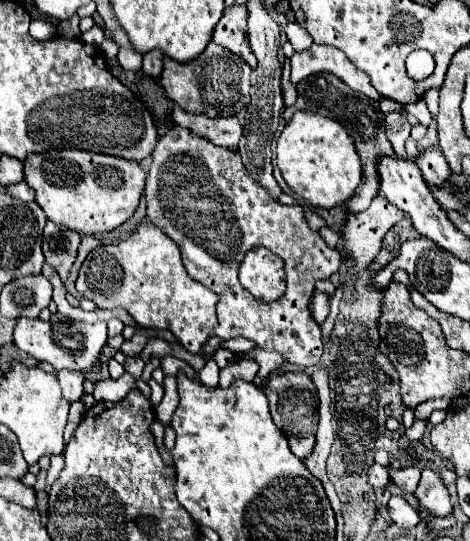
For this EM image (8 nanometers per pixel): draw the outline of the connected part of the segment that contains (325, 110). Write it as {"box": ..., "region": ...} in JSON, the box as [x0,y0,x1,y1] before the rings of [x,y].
{"box":[282,73,394,213],"region":[[[314,73],[310,77],[306,77],[304,81],[300,81],[296,85],[296,89],[298,89],[298,101],[294,105],[290,105],[288,109],[284,109],[284,113],[282,113],[284,121],[288,123],[296,111],[312,111],[322,117],[338,121],[348,131],[348,135],[356,143],[356,151],[362,161],[362,181],[360,181],[356,193],[346,201],[346,213],[358,213],[358,211],[368,209],[370,201],[378,195],[378,189],[380,189],[378,159],[394,157],[394,149],[384,133],[384,113],[380,111],[380,103],[370,101],[364,95],[354,95],[352,89],[348,89],[348,85],[344,85],[332,73]]]}

